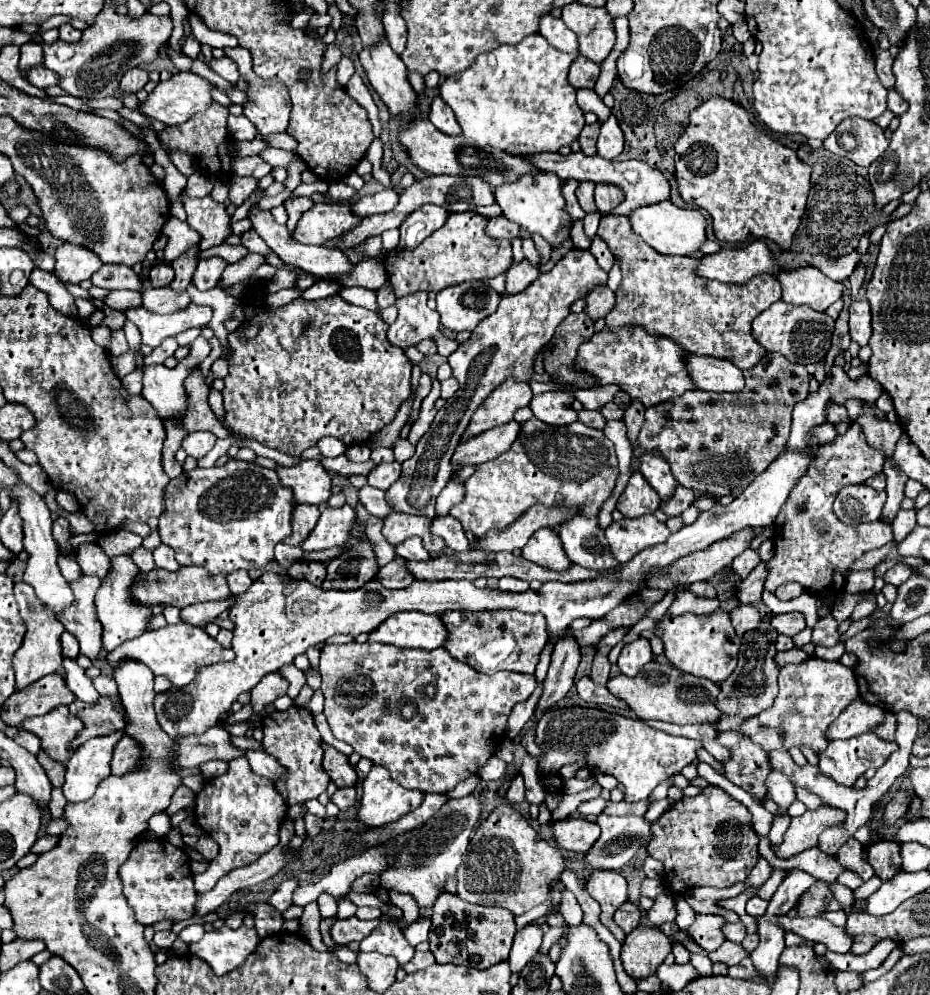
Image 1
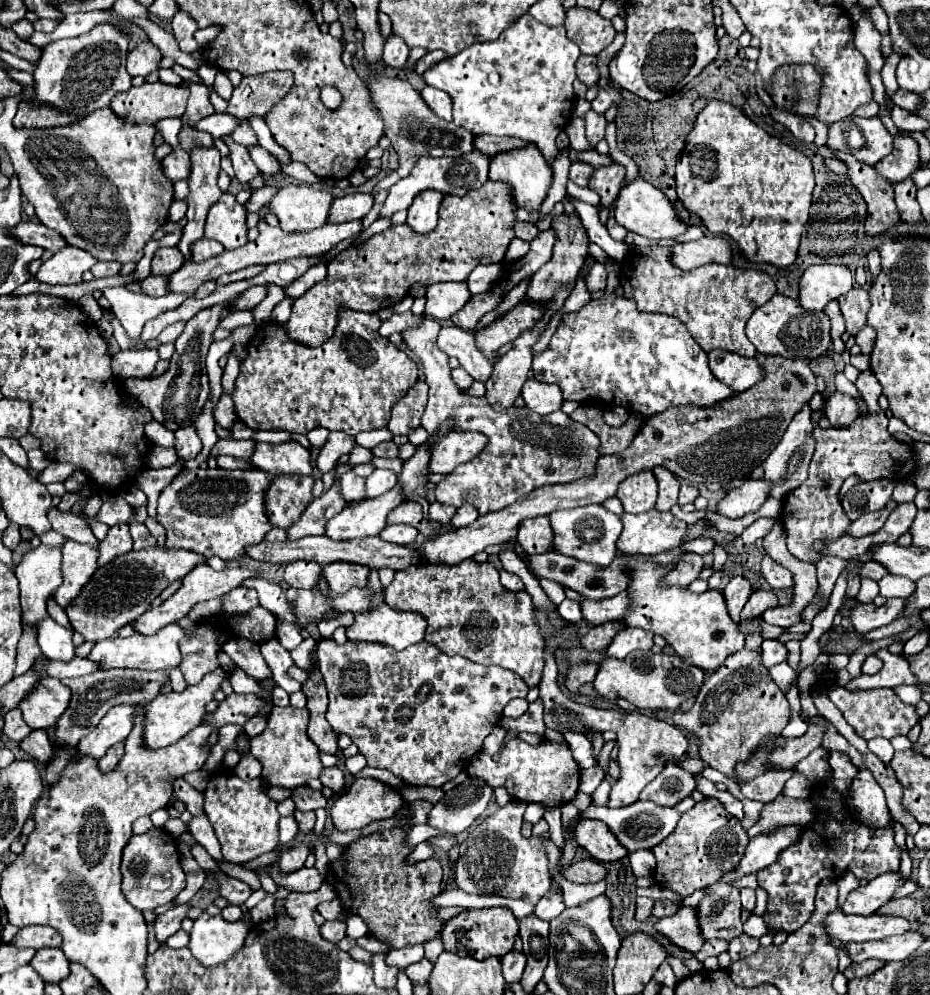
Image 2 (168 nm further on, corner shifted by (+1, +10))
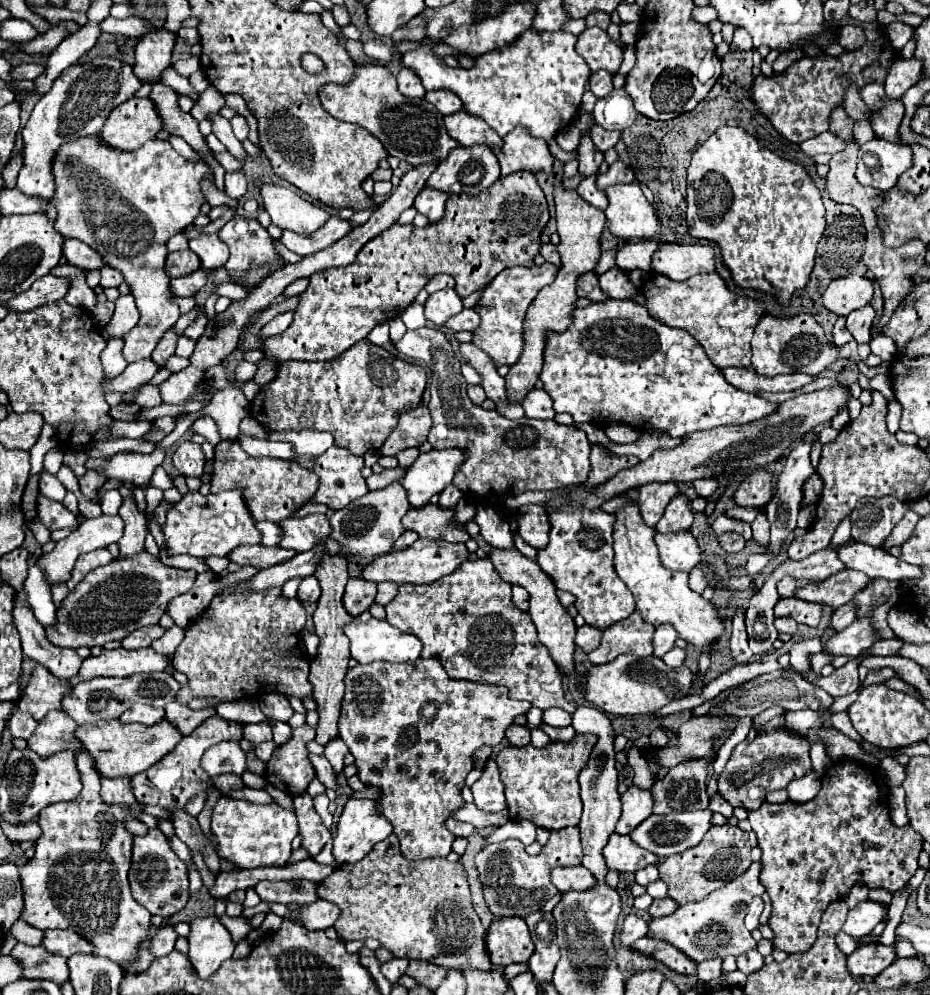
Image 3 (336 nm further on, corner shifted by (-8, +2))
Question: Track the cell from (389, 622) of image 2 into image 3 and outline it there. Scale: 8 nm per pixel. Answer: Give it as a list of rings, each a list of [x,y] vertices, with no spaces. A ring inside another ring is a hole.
[[[371,617],[367,623],[351,621],[345,625],[351,641],[351,657],[357,663],[371,661],[413,661],[421,655],[421,641],[411,633],[401,633],[387,619]]]

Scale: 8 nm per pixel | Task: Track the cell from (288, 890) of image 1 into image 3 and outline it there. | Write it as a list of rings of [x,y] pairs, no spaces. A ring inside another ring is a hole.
[[[301,793],[301,795],[293,797],[293,805],[295,805],[297,821],[299,821],[299,833],[303,837],[301,847],[313,859],[315,855],[319,855],[319,851],[323,849],[323,845],[331,839],[331,833],[325,829],[321,817],[317,815],[317,811],[313,807],[311,795]]]

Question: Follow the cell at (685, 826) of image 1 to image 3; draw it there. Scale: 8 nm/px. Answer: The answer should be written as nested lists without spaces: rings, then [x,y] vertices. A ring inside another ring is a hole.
[[[713,825],[713,829],[705,833],[701,845],[695,845],[685,853],[667,857],[659,865],[659,877],[667,883],[669,897],[679,901],[679,905],[701,901],[711,891],[723,887],[727,881],[745,873],[745,869],[751,865],[749,853],[751,853],[751,843],[745,831],[733,825]]]

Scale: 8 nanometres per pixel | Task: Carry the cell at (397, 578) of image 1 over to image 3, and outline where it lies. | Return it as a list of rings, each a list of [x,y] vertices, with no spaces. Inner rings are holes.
[[[383,581],[383,583],[379,583],[377,585],[377,589],[379,589],[379,593],[377,593],[377,597],[375,597],[375,603],[381,603],[381,605],[387,605],[395,595],[397,595],[397,589],[399,589],[399,585],[397,583],[389,583],[389,581]]]

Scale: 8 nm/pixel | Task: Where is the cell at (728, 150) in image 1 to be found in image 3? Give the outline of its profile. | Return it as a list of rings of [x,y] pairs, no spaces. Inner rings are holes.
[[[719,127],[701,147],[695,149],[687,175],[687,225],[697,239],[713,241],[721,247],[723,261],[731,269],[733,279],[743,289],[759,289],[775,295],[787,305],[793,291],[807,285],[817,243],[825,229],[825,207],[821,191],[803,165],[781,159],[773,151],[761,147],[753,135],[741,127]]]

